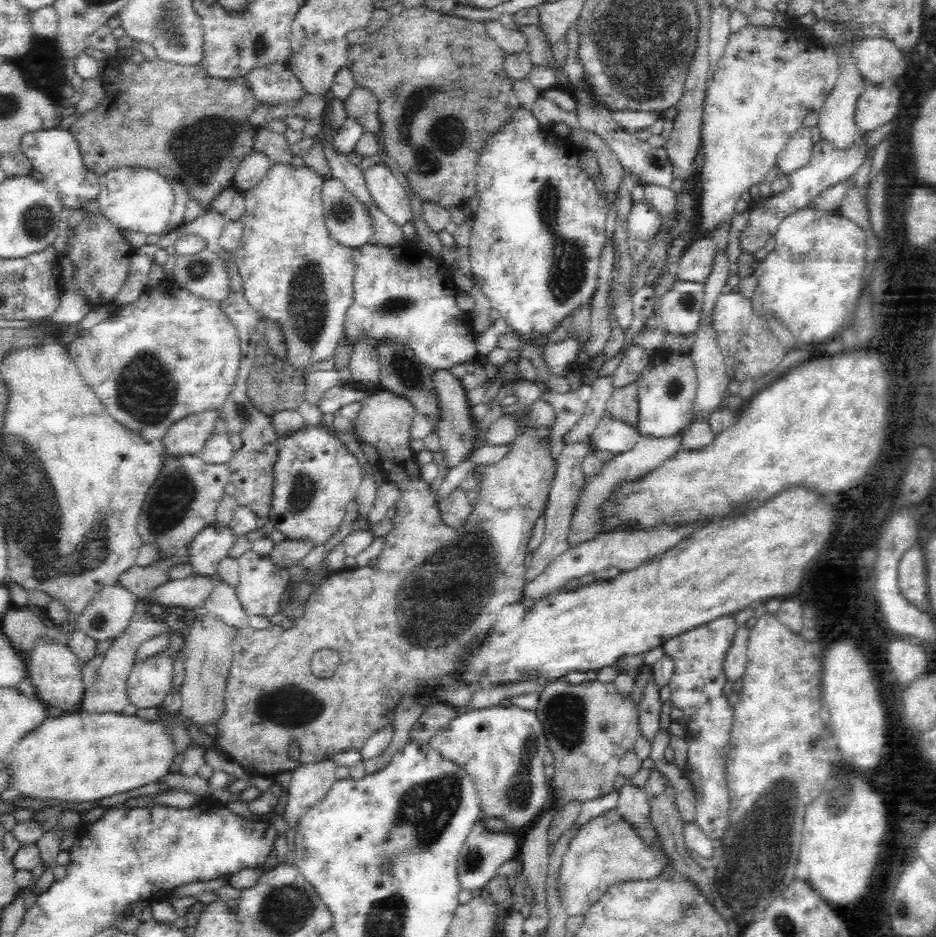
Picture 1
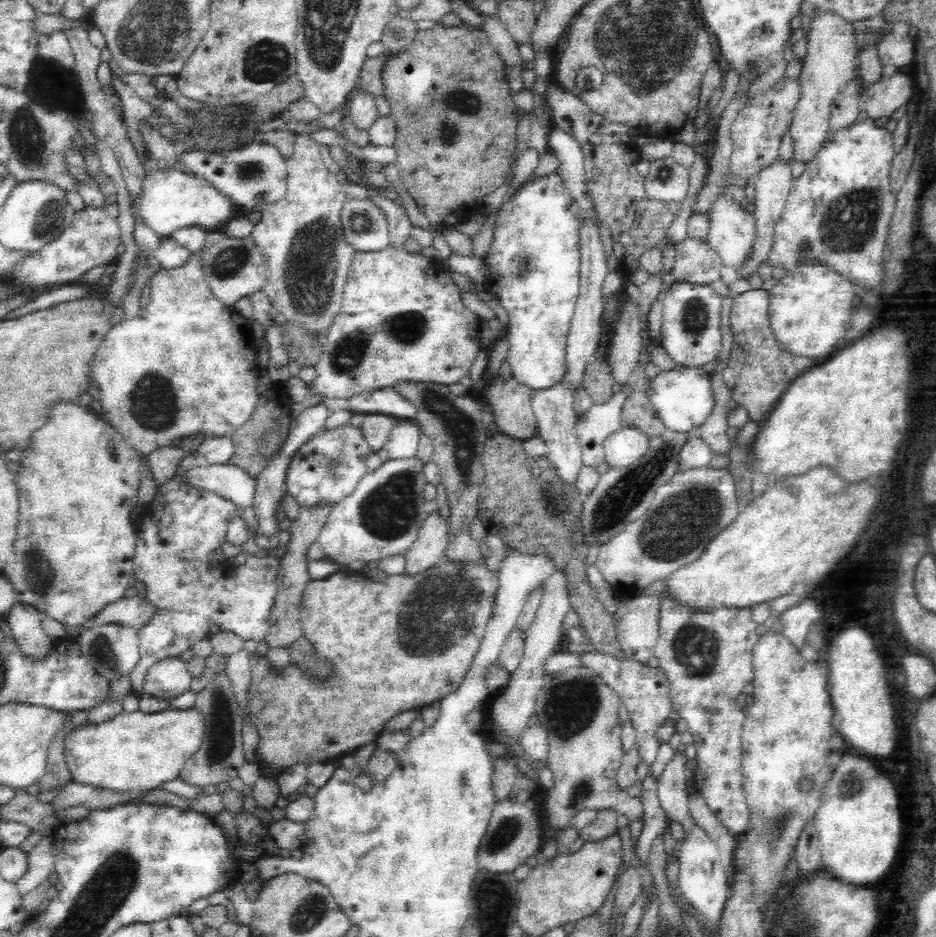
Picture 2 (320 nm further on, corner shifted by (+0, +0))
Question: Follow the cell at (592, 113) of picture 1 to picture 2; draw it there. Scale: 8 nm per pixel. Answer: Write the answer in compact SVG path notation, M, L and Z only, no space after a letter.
M671 156L650 161L645 195L662 202L680 201L688 188L688 169Z

